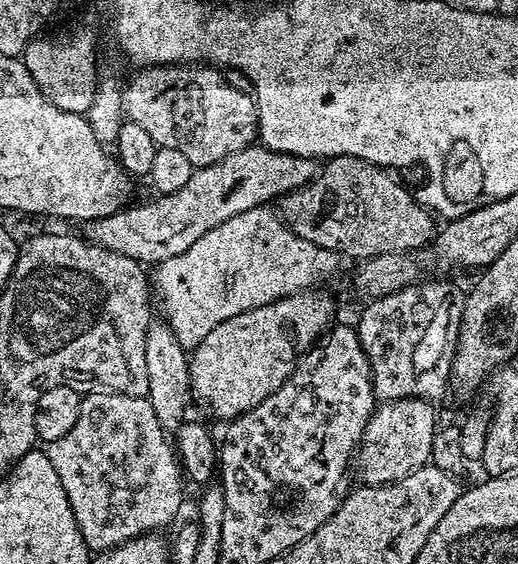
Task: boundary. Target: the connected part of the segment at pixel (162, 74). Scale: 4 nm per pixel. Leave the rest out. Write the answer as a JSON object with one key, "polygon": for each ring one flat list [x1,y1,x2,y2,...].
{"polygon":[[167,65,137,73,122,88,125,118,147,130,158,147,184,153,195,169,212,165,258,139,258,105,253,94,226,83,217,66]]}

